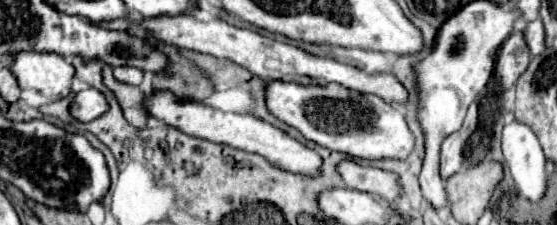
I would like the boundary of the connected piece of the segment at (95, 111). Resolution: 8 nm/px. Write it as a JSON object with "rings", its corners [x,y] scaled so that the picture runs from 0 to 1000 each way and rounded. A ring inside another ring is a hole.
{"rings":[[[171,391],[138,409],[135,453],[127,462],[127,507],[142,542],[163,542],[163,533],[185,516],[192,489],[196,489],[192,436]]]}

